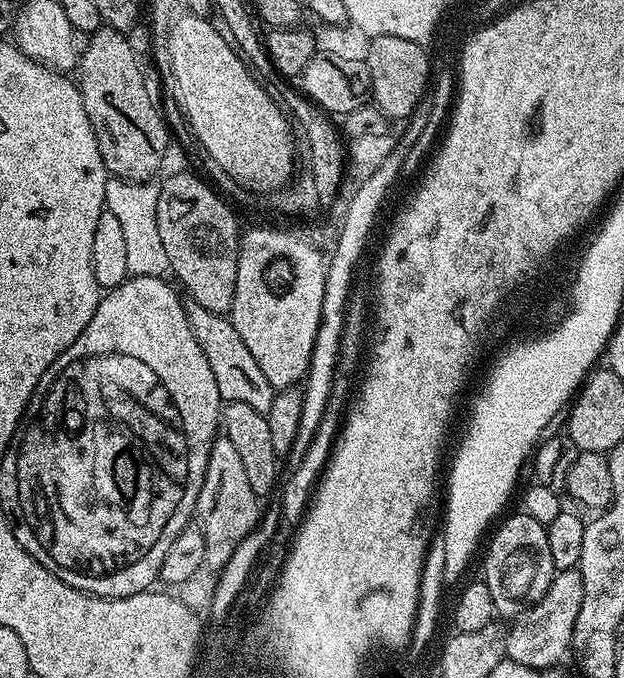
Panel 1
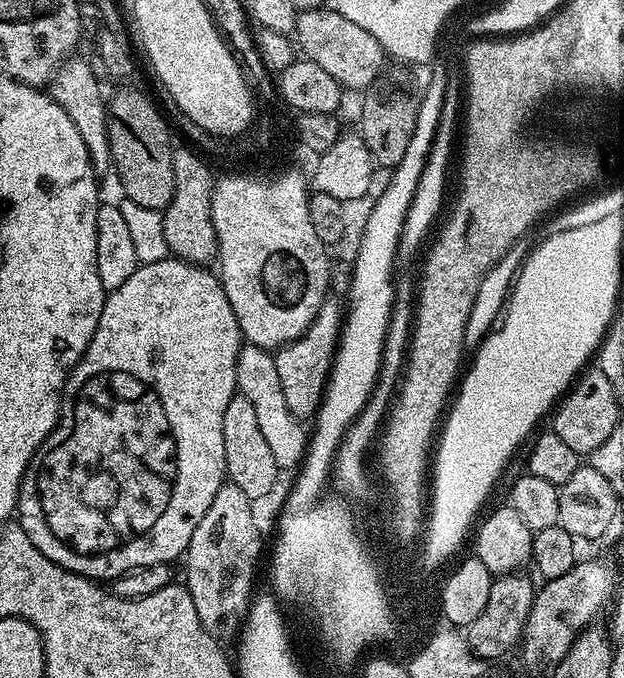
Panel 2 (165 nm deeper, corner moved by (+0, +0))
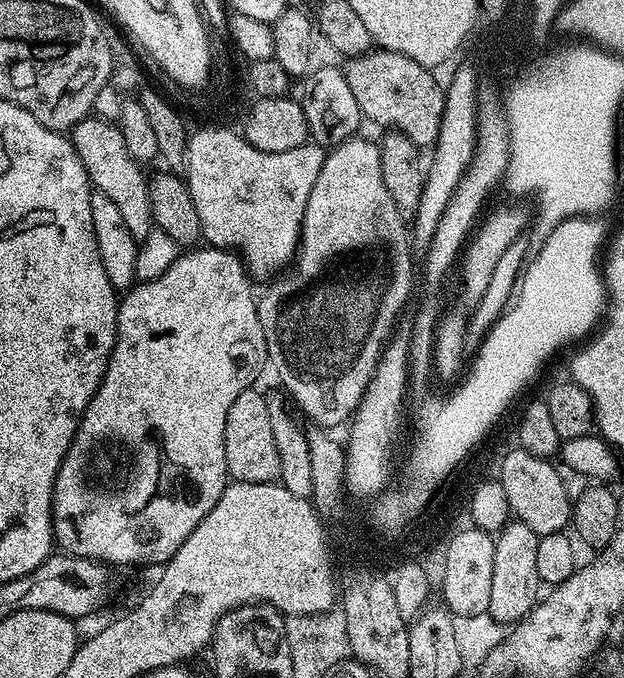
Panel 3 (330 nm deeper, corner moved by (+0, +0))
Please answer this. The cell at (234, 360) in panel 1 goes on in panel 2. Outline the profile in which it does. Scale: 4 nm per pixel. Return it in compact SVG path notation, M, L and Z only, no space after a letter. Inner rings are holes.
M245 343L240 349L240 362L236 365L236 391L246 397L254 406L254 414L258 417L258 427L274 453L274 462L285 473L295 473L299 468L304 451L308 448L309 433L301 421L290 414L286 407L286 397L282 394L282 381L278 379L276 357L267 348L259 348ZM305 428L305 432L304 432Z

